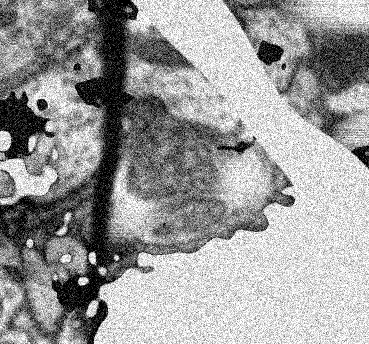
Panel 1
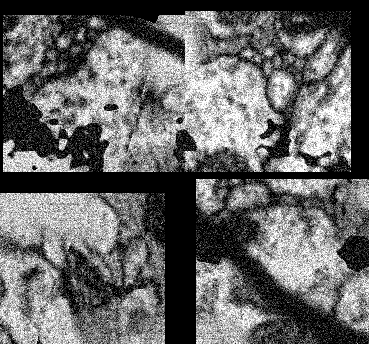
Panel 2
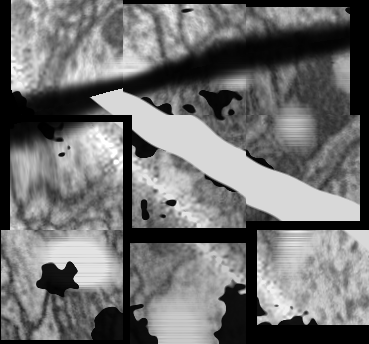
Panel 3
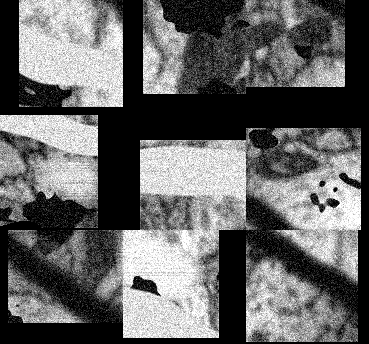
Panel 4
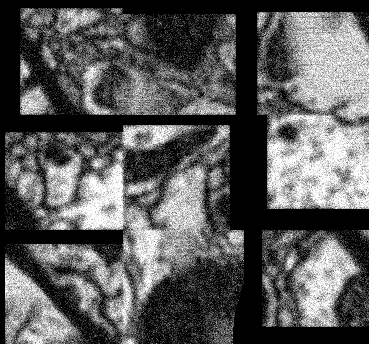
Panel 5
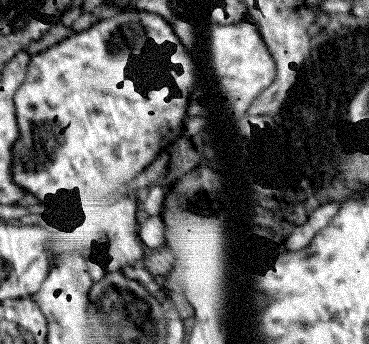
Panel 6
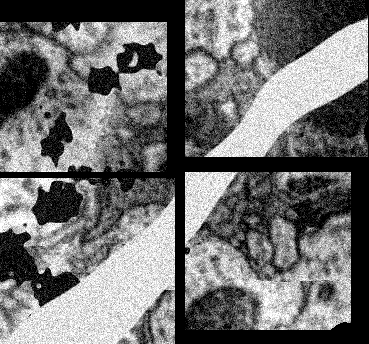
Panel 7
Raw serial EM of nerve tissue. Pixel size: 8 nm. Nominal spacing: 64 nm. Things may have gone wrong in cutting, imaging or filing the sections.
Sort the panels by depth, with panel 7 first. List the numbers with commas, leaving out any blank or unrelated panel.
7, 5, 6, 4, 3, 1, 2

